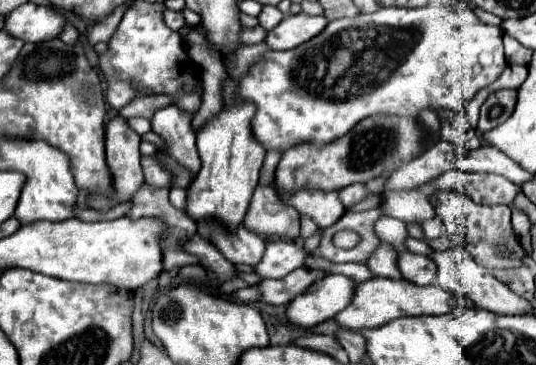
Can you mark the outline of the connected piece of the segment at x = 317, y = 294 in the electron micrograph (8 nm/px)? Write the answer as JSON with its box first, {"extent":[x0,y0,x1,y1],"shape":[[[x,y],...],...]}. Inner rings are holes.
{"extent":[287,275,355,327],"shape":[[[325,275],[287,305],[287,319],[297,327],[315,327],[349,305],[355,283],[345,275]]]}

